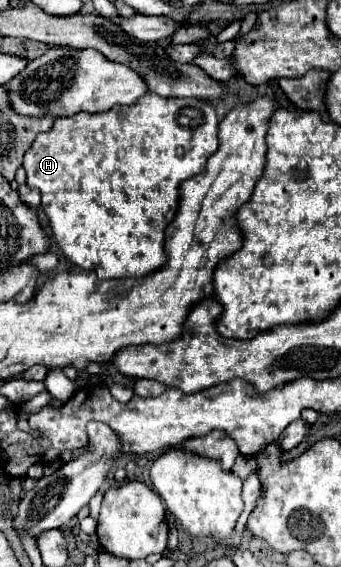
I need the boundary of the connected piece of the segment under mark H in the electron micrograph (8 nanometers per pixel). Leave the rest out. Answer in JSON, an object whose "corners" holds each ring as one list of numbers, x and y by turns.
{"corners":[[148,93,134,105,122,105,112,107,106,113,90,115,90,113,76,113,74,117,56,117,50,131,40,133,28,153,24,155,22,167,28,173,28,187,38,189,42,195,42,209,50,223,52,237,56,245,60,247,62,255,76,267,94,271,100,279,122,279,122,277,144,277,146,273,152,273,166,261,164,253,164,229,176,215,176,201,178,201,178,185,194,175,198,175,204,167,208,157,218,149,218,119,216,111,208,101,202,99,166,99,158,97,156,93]]}

